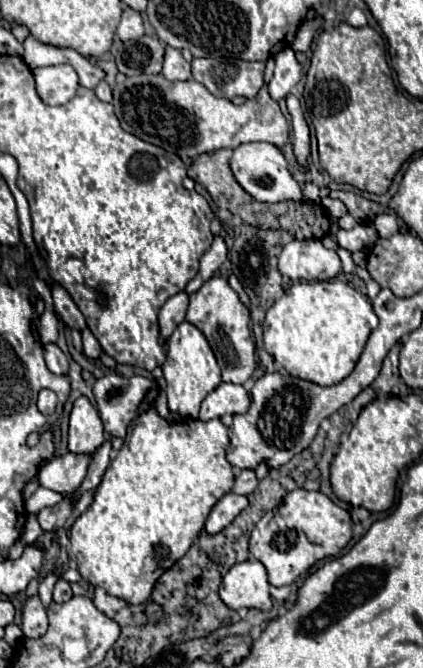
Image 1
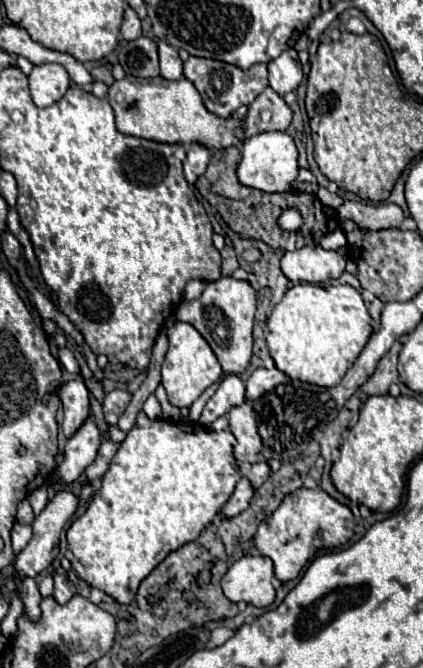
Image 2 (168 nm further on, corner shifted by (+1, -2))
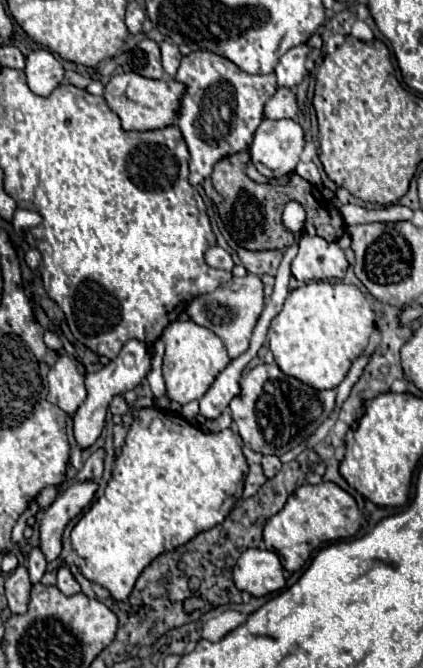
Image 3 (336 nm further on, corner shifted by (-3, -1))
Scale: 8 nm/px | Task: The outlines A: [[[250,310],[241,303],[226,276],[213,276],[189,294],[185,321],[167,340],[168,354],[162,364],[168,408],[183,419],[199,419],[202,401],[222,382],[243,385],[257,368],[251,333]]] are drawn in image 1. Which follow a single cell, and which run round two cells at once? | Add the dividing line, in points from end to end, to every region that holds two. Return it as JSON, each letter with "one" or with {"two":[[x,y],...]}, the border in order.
{"A":{"two":[[185,321],[191,322],[207,340],[215,356],[220,370],[220,377],[223,381]]}}

